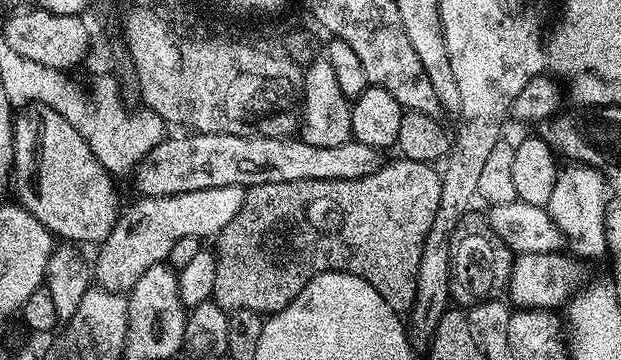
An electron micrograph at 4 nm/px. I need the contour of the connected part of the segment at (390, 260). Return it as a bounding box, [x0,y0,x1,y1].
[211,159,441,314]

